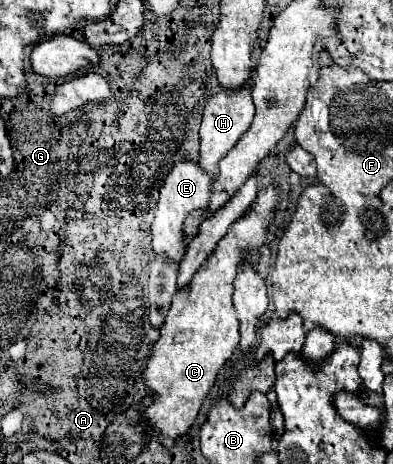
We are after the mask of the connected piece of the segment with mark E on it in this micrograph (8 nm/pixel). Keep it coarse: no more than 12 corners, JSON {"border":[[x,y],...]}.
{"border":[[177,162],[163,182],[151,246],[165,262],[187,252],[183,222],[209,212],[211,176]]}

